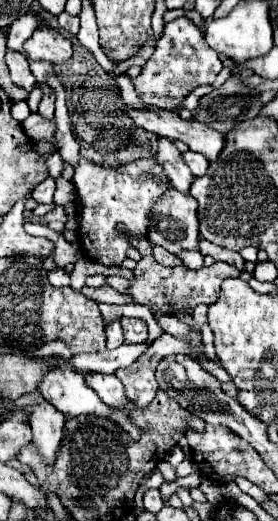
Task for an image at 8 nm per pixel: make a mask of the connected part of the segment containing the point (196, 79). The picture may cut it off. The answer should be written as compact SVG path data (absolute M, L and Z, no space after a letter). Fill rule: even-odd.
M182 16L164 26L164 34L156 42L152 58L142 66L142 72L134 78L134 88L144 104L162 110L178 110L182 108L182 100L194 88L212 84L220 70L222 62L218 54L206 44L204 32L192 20Z

